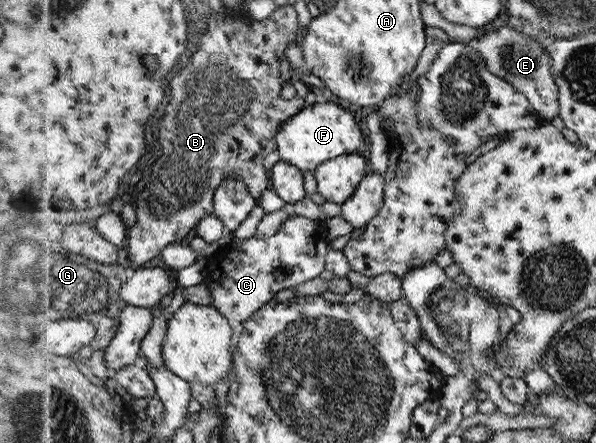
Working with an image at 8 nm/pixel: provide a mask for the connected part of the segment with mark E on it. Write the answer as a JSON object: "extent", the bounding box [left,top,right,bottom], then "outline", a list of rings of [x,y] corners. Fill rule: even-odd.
{"extent":[466,24,559,121],"outline":[[[509,24],[485,33],[483,36],[466,41],[467,47],[474,47],[484,57],[488,70],[494,76],[512,84],[514,89],[528,97],[537,113],[546,121],[559,116],[559,90],[551,73],[551,58],[536,38],[520,32]]]}

